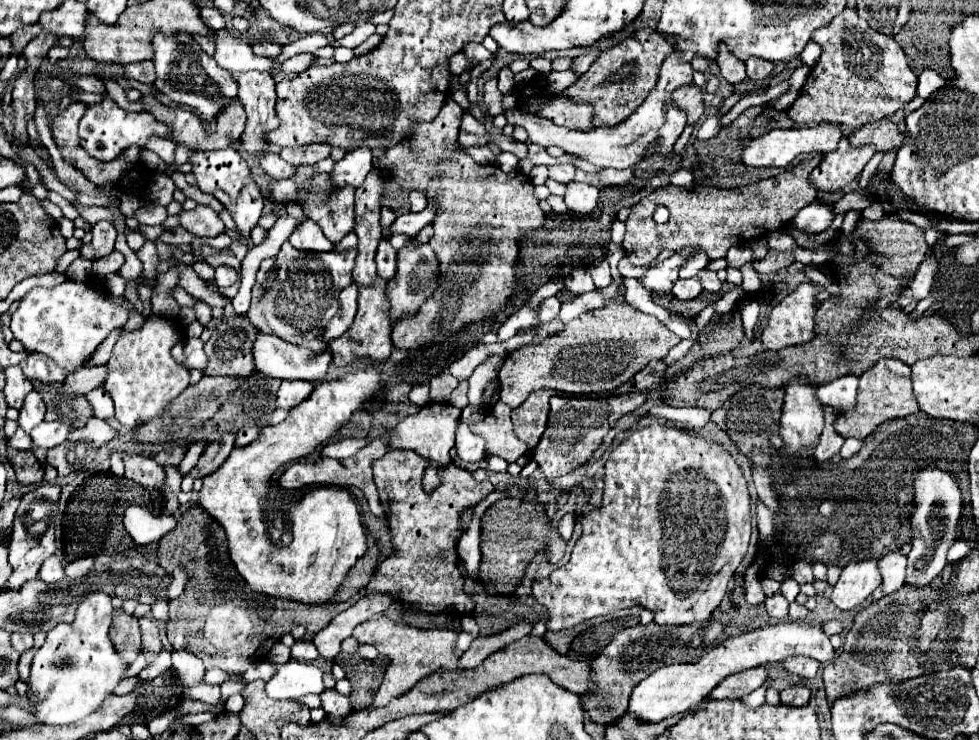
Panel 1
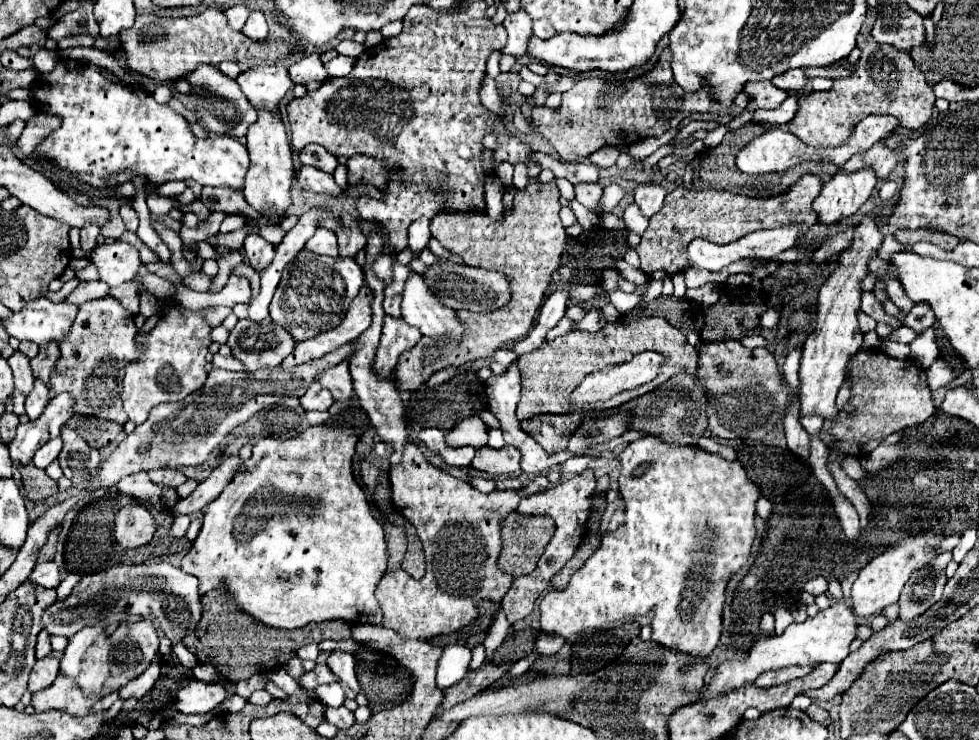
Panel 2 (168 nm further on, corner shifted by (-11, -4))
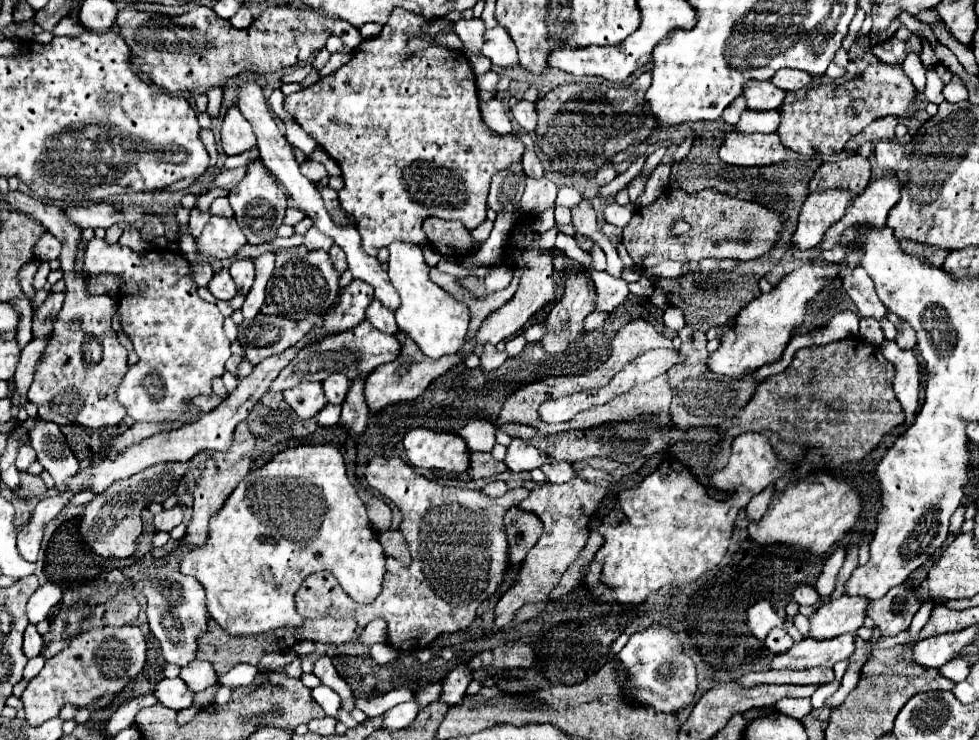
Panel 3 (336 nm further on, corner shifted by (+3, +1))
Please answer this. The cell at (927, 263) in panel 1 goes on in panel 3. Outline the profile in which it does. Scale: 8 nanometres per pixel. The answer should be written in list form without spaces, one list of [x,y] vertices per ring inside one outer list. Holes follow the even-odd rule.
[[[902,322],[902,326],[898,328],[896,344],[898,344],[902,350],[914,350],[914,348],[916,348],[916,334],[914,334],[914,330],[910,330],[910,326],[908,326],[906,322]]]

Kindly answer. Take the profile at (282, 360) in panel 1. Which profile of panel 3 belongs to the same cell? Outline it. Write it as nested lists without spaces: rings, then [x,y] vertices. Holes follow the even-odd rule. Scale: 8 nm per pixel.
[[[330,374],[322,382],[322,386],[330,404],[342,404],[346,398],[346,390],[350,388],[350,380],[344,374]]]

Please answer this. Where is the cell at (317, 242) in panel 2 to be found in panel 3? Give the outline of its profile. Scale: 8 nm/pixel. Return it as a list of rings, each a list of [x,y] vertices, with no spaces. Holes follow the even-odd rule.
[[[310,228],[310,230],[304,234],[304,246],[306,246],[308,250],[326,250],[326,252],[328,252],[332,244],[334,244],[334,240],[326,238],[326,234],[322,234],[322,232],[314,230],[314,228]]]

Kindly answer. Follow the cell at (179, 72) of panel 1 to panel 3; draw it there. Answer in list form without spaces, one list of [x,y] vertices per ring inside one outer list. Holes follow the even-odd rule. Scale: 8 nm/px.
[[[230,108],[224,116],[222,126],[222,148],[228,156],[236,156],[242,152],[248,152],[256,146],[254,130],[250,122],[240,114],[238,108]]]

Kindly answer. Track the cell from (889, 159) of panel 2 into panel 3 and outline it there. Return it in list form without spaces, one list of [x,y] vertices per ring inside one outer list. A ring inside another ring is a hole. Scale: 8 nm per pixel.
[[[852,154],[846,160],[838,162],[824,162],[812,180],[808,182],[808,192],[822,192],[822,190],[850,190],[860,194],[870,182],[870,162],[858,154]]]

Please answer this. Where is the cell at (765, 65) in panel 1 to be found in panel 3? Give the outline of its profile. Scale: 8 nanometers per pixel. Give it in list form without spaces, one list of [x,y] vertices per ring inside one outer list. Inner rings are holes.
[[[782,68],[776,72],[776,78],[772,82],[776,82],[776,86],[782,90],[800,90],[800,88],[808,88],[812,84],[812,76],[802,70]]]

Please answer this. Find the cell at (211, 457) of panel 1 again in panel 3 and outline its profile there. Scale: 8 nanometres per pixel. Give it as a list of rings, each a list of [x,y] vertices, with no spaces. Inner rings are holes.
[[[176,506],[174,510],[164,509],[154,517],[156,532],[170,532],[180,522],[182,522],[182,506]]]

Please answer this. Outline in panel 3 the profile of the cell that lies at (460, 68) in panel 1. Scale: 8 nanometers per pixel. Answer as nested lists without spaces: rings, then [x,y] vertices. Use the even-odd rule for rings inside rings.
[[[492,98],[486,104],[480,104],[482,110],[482,120],[488,128],[500,134],[510,134],[512,132],[512,122],[504,110],[504,104],[500,98]]]

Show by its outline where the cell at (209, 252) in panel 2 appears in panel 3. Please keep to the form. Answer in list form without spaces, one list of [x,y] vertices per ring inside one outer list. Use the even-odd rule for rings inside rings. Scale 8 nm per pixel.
[[[224,268],[222,272],[214,274],[208,290],[212,292],[212,296],[216,300],[232,300],[236,296],[236,286],[234,286],[234,280],[230,278],[230,272]]]

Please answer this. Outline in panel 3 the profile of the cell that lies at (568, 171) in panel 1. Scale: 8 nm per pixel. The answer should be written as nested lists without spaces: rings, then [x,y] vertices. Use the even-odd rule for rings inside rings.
[[[582,198],[580,206],[572,210],[572,226],[574,226],[576,234],[584,234],[584,236],[596,240],[596,242],[610,254],[610,258],[614,258],[614,256],[612,256],[614,248],[610,248],[610,244],[604,242],[602,234],[598,234],[598,228],[596,228],[596,212],[594,212],[594,208],[592,208],[590,198]]]

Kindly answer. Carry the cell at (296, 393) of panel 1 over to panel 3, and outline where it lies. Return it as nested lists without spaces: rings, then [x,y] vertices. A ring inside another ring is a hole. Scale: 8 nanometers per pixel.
[[[302,382],[296,388],[284,390],[284,400],[298,414],[300,420],[314,418],[328,404],[322,384],[318,382]]]

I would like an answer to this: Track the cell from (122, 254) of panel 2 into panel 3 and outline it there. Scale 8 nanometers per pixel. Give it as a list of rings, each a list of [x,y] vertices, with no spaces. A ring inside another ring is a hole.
[[[212,216],[206,224],[200,238],[196,238],[196,262],[188,262],[182,254],[174,254],[168,248],[156,248],[146,254],[136,254],[128,246],[108,244],[106,240],[92,238],[86,248],[84,256],[84,270],[88,276],[96,276],[102,272],[114,274],[120,278],[120,300],[118,300],[118,314],[122,332],[134,346],[138,354],[138,364],[130,366],[122,384],[118,386],[118,402],[128,410],[128,414],[136,422],[188,422],[198,414],[198,408],[192,404],[196,396],[210,396],[212,394],[212,380],[222,378],[224,364],[230,358],[230,340],[224,334],[224,316],[216,308],[216,304],[208,304],[198,296],[198,286],[192,278],[196,264],[210,264],[214,260],[228,260],[240,252],[246,244],[246,236],[234,218]]]

